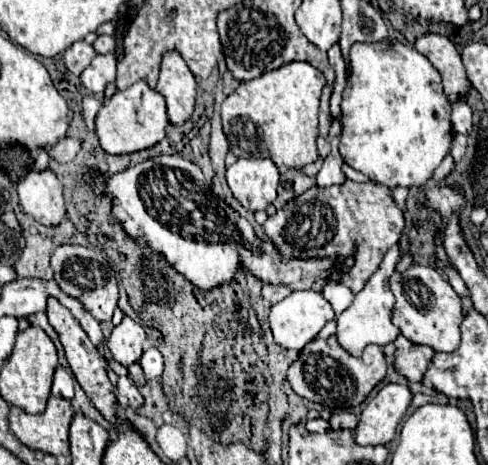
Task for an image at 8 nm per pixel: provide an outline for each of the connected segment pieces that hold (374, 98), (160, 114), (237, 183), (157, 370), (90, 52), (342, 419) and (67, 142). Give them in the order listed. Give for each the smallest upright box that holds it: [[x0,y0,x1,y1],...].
[[339,41,453,187],[95,81,169,155],[227,159,279,211],[139,347,163,381],[63,41,95,75],[330,410,357,429],[49,137,81,163]]

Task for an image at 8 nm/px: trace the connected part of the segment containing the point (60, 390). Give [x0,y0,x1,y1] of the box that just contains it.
[51,367,73,399]

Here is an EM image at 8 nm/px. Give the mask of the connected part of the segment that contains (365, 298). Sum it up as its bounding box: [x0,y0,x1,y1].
[337,245,401,357]

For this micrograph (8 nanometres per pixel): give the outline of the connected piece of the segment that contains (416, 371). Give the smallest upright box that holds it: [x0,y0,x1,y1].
[395,335,435,381]

